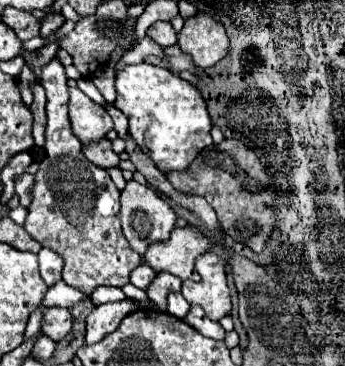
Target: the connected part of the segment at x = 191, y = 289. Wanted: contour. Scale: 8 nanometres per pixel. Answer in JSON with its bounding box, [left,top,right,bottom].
[183,252,231,320]

